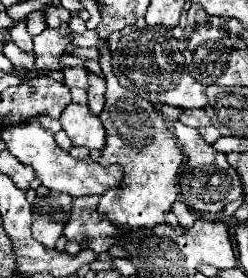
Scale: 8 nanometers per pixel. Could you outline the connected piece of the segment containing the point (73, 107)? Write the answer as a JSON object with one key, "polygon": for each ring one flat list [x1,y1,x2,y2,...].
{"polygon":[[70,103,60,115,60,123,74,145,84,145,88,149,102,149,106,145,104,127,86,105]]}

